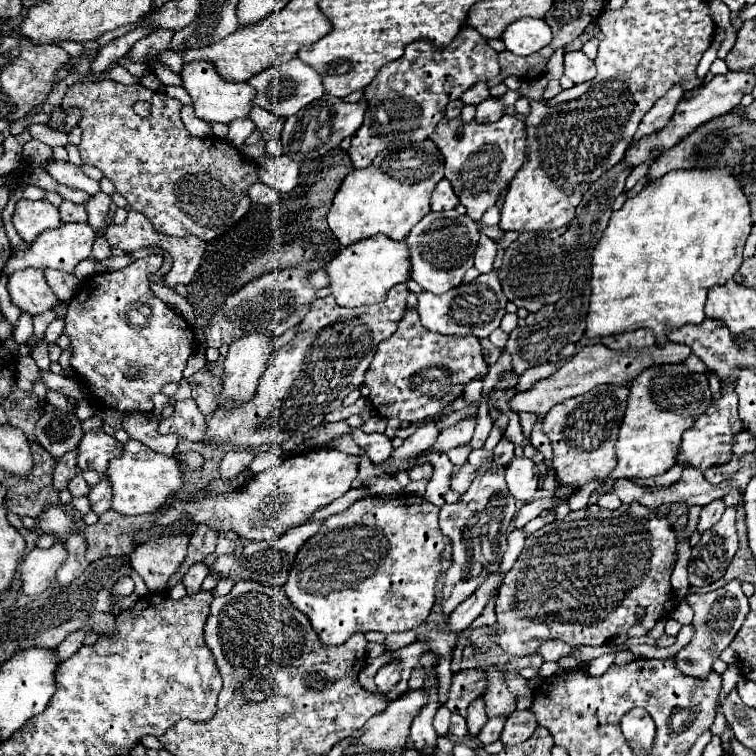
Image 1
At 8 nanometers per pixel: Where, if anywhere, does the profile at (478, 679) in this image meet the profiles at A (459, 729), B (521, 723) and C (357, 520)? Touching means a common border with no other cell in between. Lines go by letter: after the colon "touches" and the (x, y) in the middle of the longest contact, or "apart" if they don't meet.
A: touches (459, 714)
B: apart
C: apart

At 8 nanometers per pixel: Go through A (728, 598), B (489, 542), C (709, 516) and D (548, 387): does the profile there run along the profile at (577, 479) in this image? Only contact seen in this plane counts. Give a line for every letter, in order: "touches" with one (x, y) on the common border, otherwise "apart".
A: apart
B: apart
C: apart
D: touches (553, 407)

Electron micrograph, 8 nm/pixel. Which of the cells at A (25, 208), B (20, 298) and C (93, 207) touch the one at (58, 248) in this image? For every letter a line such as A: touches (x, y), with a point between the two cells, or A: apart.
A: touches (46, 229)
B: touches (34, 267)
C: touches (90, 226)

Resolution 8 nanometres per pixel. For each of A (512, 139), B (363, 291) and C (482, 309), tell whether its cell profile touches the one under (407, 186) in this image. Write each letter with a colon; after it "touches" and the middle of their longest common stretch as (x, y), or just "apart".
A: touches (440, 153)
B: touches (372, 236)
C: apart

